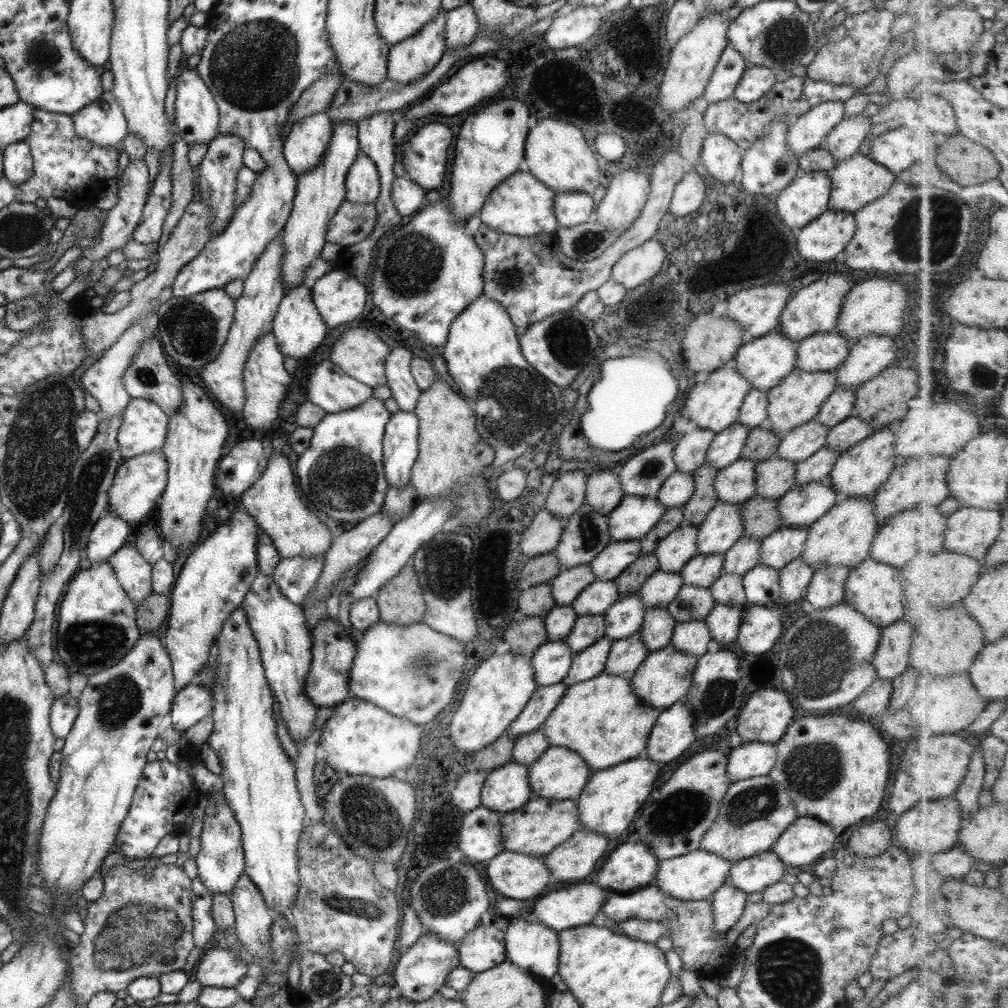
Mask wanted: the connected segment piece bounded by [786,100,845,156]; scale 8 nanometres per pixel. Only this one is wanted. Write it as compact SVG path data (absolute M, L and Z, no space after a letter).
M841 100L821 102L787 125L787 146L793 154L802 155L811 148L820 148L827 133L844 118Z

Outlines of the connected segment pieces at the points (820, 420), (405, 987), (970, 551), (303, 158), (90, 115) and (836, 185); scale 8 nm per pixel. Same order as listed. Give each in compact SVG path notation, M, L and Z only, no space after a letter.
M841 389L836 390L821 404L819 413L812 419L815 424L821 424L827 429L846 420L854 406L854 391Z
M427 932L419 936L393 967L393 993L411 1002L431 998L442 987L451 970L460 966L457 957L458 944L459 942L447 943Z
M967 506L957 509L947 518L947 552L963 552L985 562L987 553L1001 535L1002 520L1001 511Z
M322 112L313 113L289 126L282 141L281 153L295 176L317 167L327 150L333 122Z
M109 91L71 115L75 135L99 147L113 147L127 135L127 123L119 103Z
M855 152L853 156L835 162L835 166L831 169L831 192L829 192L827 209L853 214L865 204L887 194L888 188L893 184L895 178L894 174L891 174L883 165L877 164L875 160L871 160L868 155Z

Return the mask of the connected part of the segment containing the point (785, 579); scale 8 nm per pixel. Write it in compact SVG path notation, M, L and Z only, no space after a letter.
M800 557L785 564L778 574L781 600L785 603L799 600L805 594L813 572Z

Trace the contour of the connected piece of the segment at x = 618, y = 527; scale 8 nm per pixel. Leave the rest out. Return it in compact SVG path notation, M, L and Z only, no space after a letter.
M624 495L607 515L610 541L639 541L657 524L665 510L657 498Z

